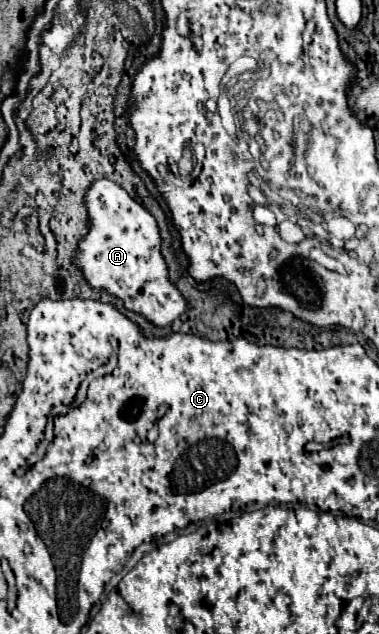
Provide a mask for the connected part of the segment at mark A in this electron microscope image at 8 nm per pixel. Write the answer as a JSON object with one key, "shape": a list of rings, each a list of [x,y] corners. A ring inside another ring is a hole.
{"shape":[[[100,178],[90,184],[90,188],[84,194],[84,206],[88,212],[90,226],[88,232],[78,240],[76,258],[74,258],[74,266],[82,272],[84,280],[92,288],[104,290],[120,298],[128,310],[142,314],[148,322],[152,322],[158,328],[164,328],[172,324],[178,316],[182,316],[188,304],[180,296],[178,288],[168,280],[168,268],[160,254],[160,234],[154,216],[146,208],[142,208],[134,198],[130,198],[126,190],[122,190],[118,184],[114,184],[108,178]]]}

